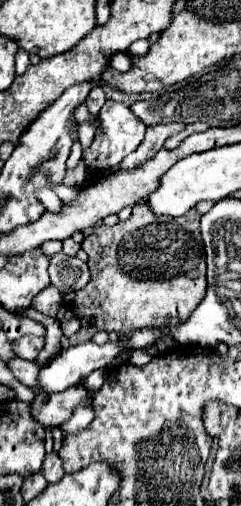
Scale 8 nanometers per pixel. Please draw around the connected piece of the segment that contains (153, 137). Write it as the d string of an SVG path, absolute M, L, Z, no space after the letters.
M158 124L158 126L148 126L146 128L146 138L144 142L136 148L136 152L130 152L122 162L120 162L120 172L132 172L132 168L140 168L148 160L152 160L158 150L164 146L164 140L176 132L180 132L184 124Z

